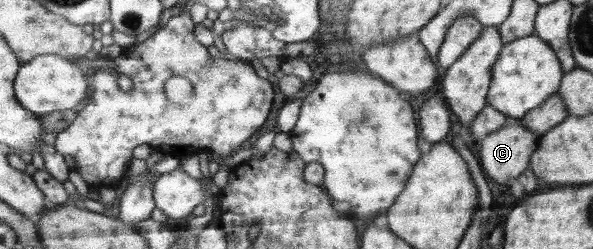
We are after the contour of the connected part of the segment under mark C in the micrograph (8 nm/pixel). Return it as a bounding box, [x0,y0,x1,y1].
[481,117,537,184]

